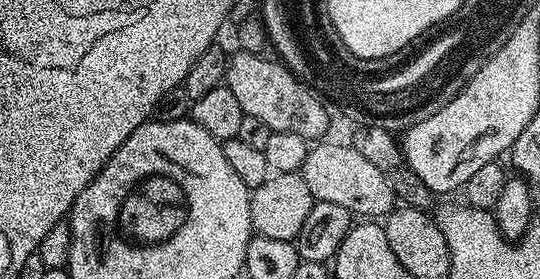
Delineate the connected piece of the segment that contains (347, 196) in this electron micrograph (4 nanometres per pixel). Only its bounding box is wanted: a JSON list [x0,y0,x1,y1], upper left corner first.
[299,143,395,218]

